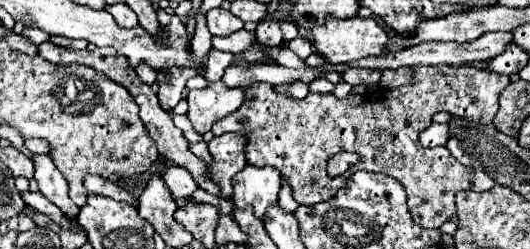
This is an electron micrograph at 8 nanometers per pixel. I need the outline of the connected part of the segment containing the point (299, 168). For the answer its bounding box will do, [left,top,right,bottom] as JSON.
[212,66,510,228]

